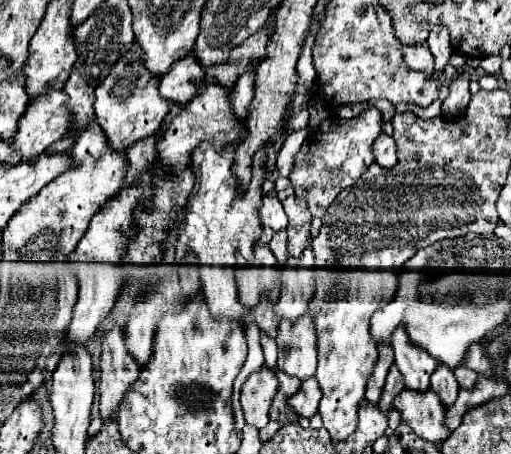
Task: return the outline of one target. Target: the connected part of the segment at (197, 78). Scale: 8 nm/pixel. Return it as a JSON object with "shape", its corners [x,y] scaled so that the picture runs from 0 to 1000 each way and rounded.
{"shape":[[[372,119],[348,132],[329,154],[329,163],[313,172],[313,211],[348,233],[360,233],[387,207],[395,176],[399,176],[399,154],[391,141],[384,141],[384,128]]]}

